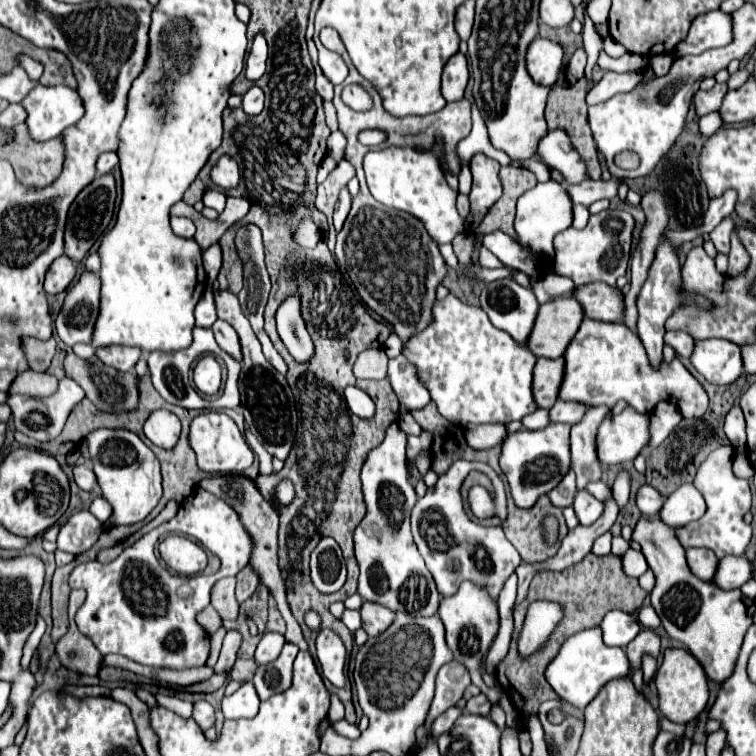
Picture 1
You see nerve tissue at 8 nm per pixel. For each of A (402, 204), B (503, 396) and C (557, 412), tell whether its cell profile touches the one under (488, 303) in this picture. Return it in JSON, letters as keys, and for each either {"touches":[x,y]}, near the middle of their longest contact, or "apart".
{"A":"apart","B":{"touches":[499,328]},"C":"apart"}

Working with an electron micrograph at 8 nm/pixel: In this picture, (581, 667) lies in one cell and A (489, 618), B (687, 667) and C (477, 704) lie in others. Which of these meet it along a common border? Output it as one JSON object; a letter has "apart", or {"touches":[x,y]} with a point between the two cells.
{"A":"apart","B":"apart","C":"apart"}

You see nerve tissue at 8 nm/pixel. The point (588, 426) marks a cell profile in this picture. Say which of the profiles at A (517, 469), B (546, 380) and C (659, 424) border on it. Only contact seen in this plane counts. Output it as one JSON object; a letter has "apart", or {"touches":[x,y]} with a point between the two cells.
{"A":{"touches":[569,445]},"B":"apart","C":"apart"}

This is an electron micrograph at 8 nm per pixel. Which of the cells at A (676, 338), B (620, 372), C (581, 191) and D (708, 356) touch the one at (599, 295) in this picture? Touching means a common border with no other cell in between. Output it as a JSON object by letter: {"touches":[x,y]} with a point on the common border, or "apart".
{"A":"apart","B":{"touches":[602,321]},"C":"apart","D":"apart"}

